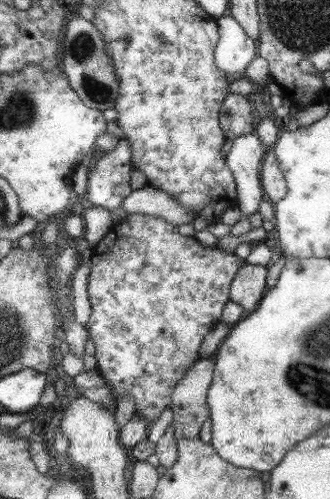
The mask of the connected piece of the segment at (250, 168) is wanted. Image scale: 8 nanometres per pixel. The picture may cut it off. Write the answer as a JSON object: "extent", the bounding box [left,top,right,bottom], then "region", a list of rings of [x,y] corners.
{"extent":[226,133,265,237],"region":[[[248,133],[234,139],[230,152],[226,155],[226,164],[236,178],[239,198],[237,206],[242,215],[229,232],[234,237],[253,229],[249,216],[259,211],[259,205],[265,198],[260,182],[260,167],[264,159],[262,144],[256,133]]]}

